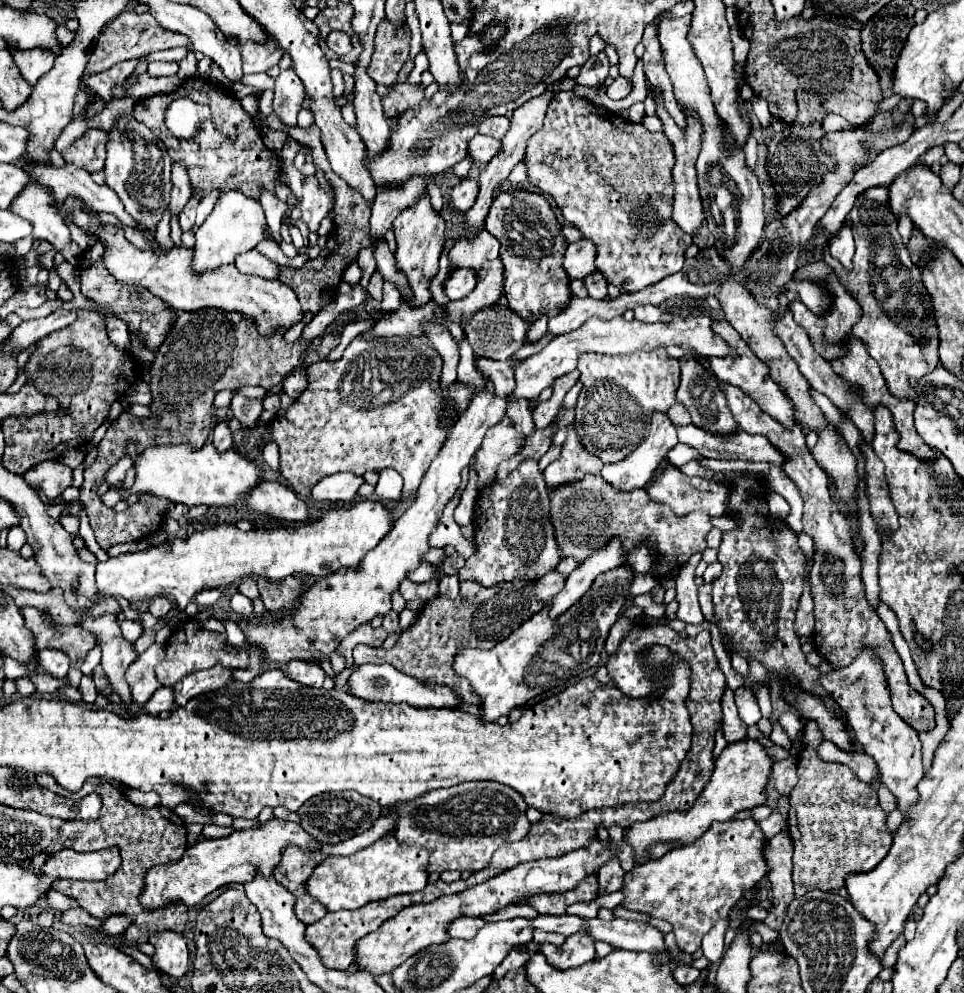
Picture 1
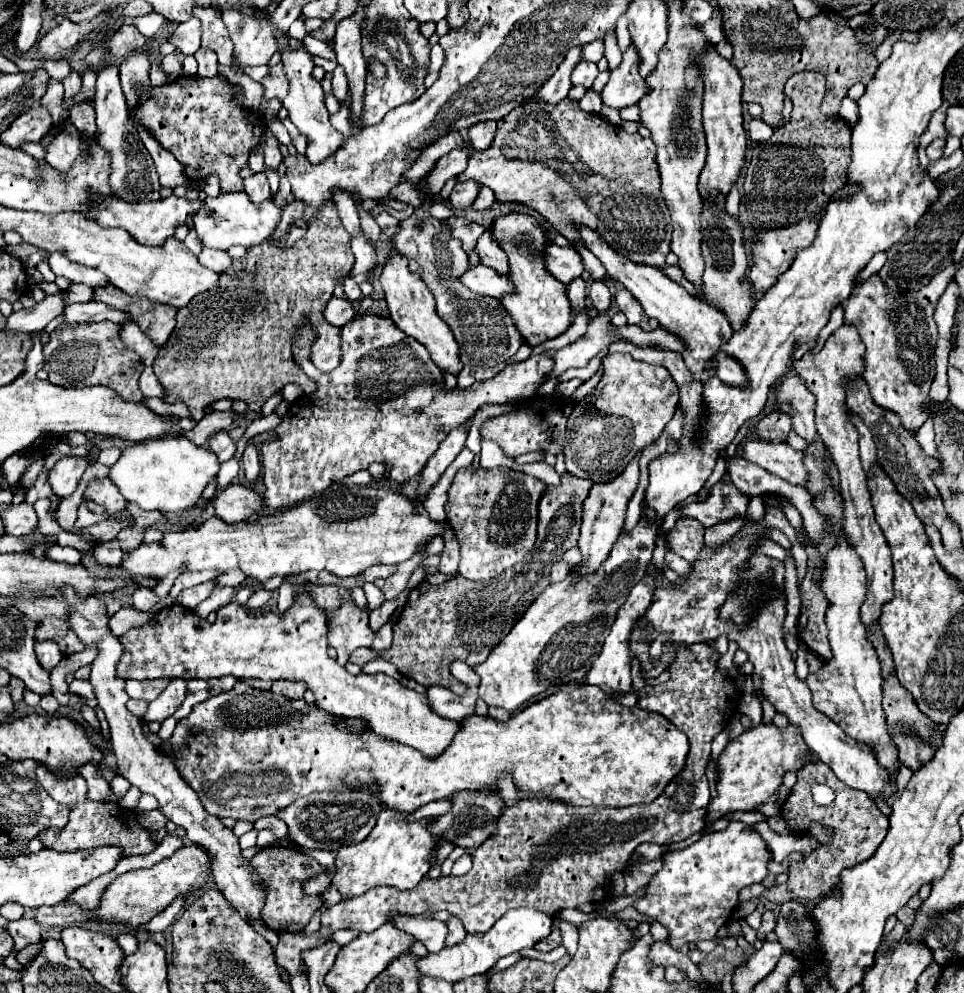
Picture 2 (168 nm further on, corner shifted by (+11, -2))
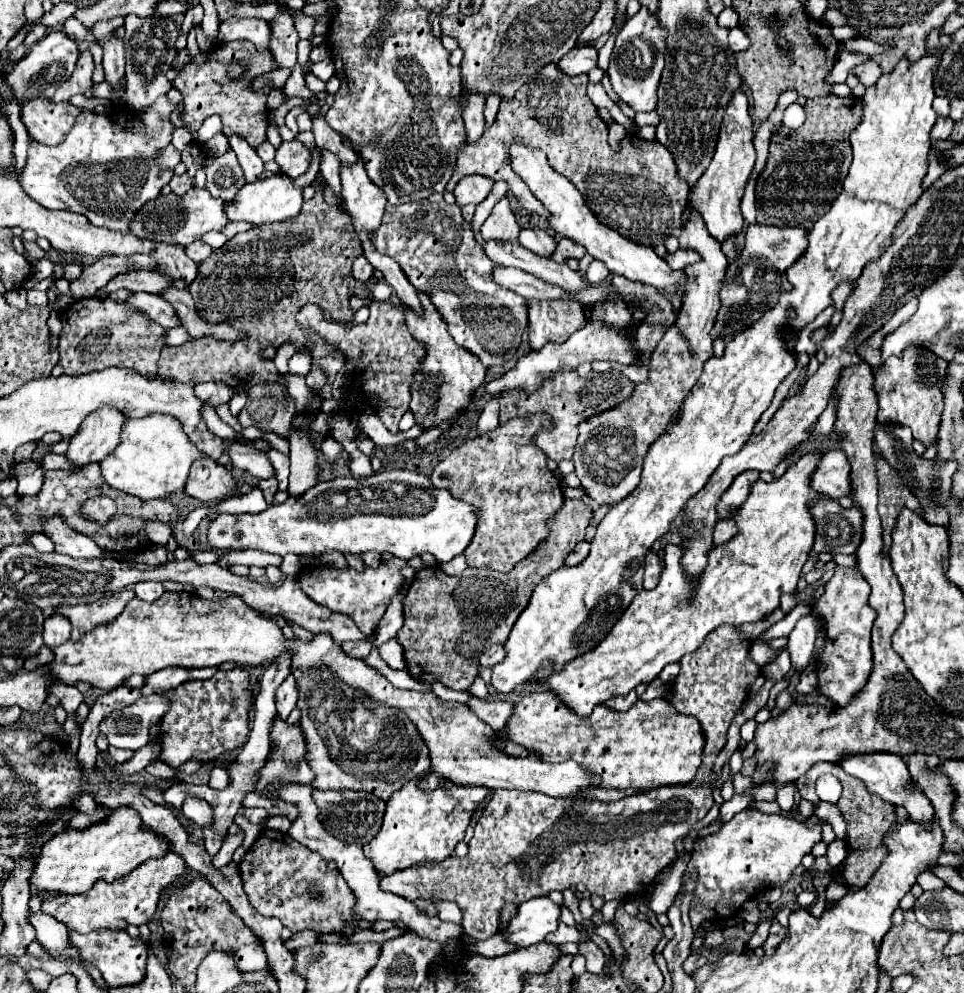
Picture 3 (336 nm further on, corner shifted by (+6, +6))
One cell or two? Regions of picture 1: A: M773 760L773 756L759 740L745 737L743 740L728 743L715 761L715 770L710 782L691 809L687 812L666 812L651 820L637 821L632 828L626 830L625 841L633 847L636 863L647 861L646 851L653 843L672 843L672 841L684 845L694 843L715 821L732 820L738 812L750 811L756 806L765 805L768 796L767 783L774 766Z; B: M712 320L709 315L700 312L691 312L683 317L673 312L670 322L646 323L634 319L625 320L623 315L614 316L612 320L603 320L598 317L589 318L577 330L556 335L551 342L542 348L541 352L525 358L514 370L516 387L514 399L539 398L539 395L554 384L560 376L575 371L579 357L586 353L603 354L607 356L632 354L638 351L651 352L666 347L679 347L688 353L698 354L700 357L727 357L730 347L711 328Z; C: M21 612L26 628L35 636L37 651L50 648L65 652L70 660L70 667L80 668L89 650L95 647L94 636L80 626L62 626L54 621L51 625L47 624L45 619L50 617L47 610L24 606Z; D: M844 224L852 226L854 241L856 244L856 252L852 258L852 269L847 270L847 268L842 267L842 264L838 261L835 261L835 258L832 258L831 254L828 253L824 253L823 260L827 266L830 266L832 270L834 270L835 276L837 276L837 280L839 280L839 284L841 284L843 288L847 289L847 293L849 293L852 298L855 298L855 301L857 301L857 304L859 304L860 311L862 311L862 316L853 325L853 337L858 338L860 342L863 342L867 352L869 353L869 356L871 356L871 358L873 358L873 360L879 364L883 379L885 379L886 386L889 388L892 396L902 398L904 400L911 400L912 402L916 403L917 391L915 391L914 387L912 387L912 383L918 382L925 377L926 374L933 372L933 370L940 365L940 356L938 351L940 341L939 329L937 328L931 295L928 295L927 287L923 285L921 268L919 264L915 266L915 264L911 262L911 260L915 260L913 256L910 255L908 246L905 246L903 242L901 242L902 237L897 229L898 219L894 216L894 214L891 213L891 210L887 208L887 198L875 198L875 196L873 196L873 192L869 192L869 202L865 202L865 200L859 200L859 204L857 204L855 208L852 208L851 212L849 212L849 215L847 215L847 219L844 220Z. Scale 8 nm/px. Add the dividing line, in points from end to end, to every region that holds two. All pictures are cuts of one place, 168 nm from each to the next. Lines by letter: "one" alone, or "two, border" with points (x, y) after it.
A: one
B: one
C: one
D: one

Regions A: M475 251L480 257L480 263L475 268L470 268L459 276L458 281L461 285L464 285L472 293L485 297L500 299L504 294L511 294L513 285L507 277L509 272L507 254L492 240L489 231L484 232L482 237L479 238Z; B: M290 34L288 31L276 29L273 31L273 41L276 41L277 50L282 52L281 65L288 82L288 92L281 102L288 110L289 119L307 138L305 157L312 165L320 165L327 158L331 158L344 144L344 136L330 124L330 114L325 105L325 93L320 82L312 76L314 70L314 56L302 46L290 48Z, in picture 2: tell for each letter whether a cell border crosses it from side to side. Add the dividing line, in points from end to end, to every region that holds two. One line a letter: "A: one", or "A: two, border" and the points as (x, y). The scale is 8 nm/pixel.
A: two, border (479, 264), (490, 267), (499, 274), (506, 275)
B: one

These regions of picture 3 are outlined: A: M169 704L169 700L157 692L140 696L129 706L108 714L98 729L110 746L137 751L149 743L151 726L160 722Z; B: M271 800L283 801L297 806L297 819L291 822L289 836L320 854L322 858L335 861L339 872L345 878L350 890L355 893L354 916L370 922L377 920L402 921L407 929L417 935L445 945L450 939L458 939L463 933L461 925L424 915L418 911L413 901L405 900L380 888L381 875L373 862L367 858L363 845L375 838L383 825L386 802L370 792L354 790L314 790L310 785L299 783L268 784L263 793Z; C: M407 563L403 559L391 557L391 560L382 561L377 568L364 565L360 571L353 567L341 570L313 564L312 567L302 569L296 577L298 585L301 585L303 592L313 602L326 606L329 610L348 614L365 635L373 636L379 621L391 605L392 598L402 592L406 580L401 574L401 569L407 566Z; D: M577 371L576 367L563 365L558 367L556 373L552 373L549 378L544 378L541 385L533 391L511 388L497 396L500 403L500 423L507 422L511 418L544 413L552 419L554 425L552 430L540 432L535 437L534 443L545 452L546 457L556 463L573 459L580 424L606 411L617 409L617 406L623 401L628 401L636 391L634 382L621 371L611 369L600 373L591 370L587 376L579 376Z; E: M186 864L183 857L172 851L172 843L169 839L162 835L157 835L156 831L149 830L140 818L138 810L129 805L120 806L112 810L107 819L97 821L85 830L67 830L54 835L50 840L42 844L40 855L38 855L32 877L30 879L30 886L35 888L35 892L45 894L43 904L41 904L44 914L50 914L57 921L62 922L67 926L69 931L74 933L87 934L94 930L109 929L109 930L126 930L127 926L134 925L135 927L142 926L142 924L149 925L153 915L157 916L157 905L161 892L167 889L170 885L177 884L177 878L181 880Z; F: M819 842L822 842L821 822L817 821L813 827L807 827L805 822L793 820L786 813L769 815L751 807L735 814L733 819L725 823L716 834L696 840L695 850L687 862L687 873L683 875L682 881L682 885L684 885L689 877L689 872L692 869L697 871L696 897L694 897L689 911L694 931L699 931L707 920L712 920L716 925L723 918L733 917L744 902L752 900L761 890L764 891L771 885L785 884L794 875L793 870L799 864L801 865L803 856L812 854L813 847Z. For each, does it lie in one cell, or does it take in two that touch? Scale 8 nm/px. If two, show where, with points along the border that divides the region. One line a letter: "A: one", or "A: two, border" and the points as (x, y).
A: one
B: two, border (313, 788), (311, 796), (318, 807), (322, 825), (340, 839), (361, 846)
C: one
D: one
E: two, border (171, 851), (162, 857), (146, 860), (115, 880), (97, 880), (83, 892), (45, 895)
F: one

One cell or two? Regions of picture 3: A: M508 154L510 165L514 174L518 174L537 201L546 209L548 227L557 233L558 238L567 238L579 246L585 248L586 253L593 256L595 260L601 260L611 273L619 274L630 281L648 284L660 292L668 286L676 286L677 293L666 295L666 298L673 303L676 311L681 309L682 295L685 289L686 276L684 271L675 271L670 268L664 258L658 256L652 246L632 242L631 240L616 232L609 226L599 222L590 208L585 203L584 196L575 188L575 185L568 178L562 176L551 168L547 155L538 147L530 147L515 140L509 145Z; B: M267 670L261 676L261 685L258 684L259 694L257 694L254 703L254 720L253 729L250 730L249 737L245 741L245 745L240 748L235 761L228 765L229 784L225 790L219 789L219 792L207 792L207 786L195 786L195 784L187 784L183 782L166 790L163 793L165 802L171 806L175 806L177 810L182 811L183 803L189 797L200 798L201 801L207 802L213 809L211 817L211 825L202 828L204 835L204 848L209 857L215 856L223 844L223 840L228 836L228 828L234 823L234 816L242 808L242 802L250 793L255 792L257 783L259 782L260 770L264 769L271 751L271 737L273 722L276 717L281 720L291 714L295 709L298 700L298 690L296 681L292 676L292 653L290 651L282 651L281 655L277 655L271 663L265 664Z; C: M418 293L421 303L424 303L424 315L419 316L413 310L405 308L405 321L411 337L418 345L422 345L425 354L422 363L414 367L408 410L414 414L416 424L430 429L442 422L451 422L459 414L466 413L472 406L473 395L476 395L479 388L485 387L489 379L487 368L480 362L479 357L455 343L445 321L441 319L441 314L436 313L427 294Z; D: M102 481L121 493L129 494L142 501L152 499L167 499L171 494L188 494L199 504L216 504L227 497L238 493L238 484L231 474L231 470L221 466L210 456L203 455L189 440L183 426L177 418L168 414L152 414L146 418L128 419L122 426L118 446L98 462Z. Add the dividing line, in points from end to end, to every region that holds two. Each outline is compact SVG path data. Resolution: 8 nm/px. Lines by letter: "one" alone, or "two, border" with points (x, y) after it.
A: one
B: two, border (291, 675), (280, 684), (275, 692), (275, 712), (278, 716)
C: one
D: two, border (204, 455), (197, 457), (191, 463), (188, 475), (182, 485), (182, 492)

